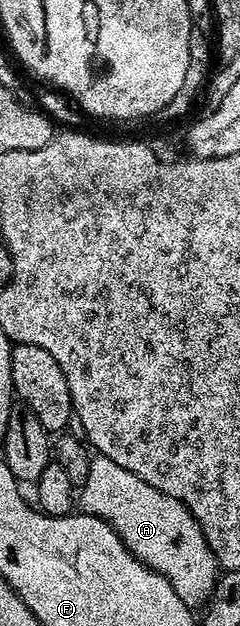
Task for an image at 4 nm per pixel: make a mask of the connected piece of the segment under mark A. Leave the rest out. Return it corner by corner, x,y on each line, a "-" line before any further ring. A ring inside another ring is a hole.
94,454
90,458
88,478
80,487
80,508
85,515
95,516
108,522
112,526
112,530
116,530
116,534
120,534
124,546
128,546
128,550
135,558
166,578
172,586
172,590
176,590
176,594
180,594
180,598
185,604
202,606
209,600
210,593
214,591
218,582
220,565
204,538
198,519
190,513
188,506
184,506
184,502
156,490
156,486
148,486
148,482
144,482
144,478
132,474
132,470
124,470
124,466
116,466
116,462
112,462
112,458

